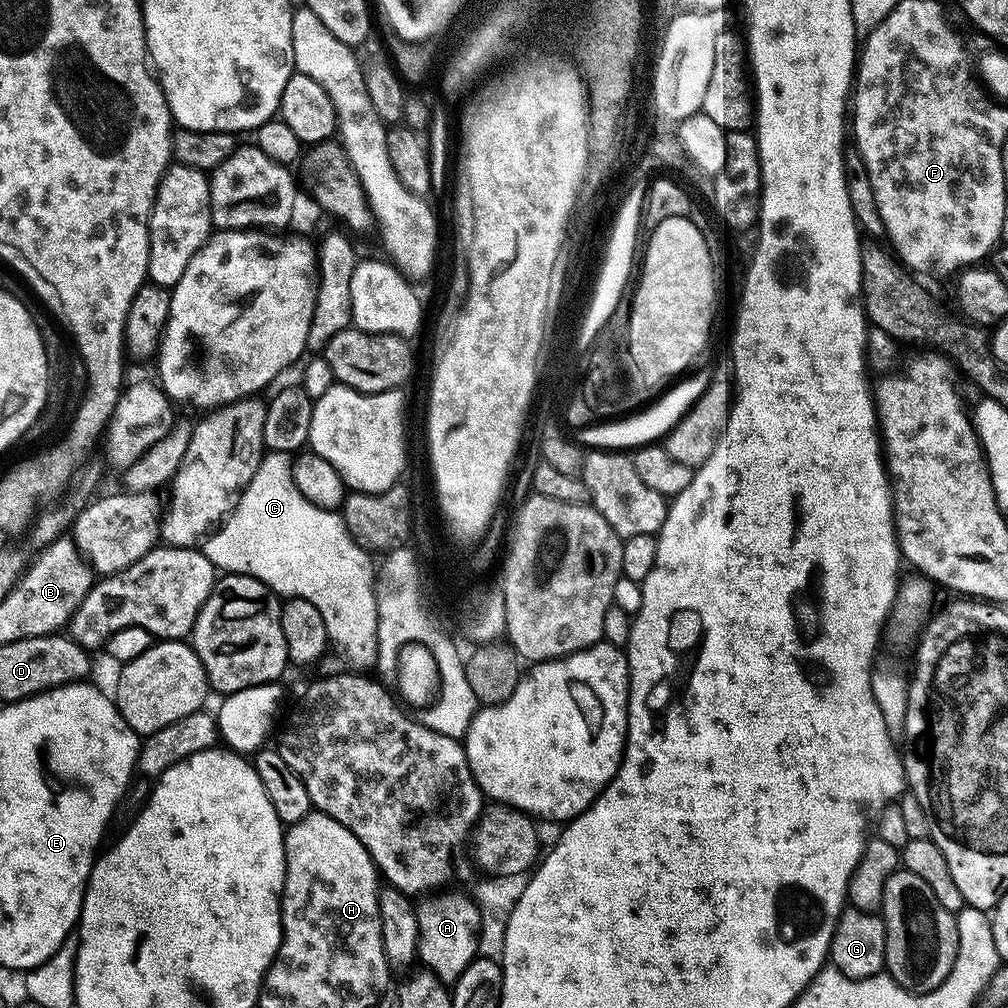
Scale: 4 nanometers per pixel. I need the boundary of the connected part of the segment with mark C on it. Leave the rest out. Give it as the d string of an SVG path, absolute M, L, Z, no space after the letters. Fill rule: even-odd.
M286 452L264 455L258 470L254 470L254 478L250 478L246 490L240 495L236 508L222 526L203 541L204 557L221 573L253 576L281 598L297 596L318 606L318 614L322 614L322 622L326 622L328 639L348 663L345 665L352 670L371 669L378 652L377 569L373 557L356 545L339 511L319 508L314 506L314 502L306 502L306 498L302 498L298 486L294 486L292 462L293 457Z

